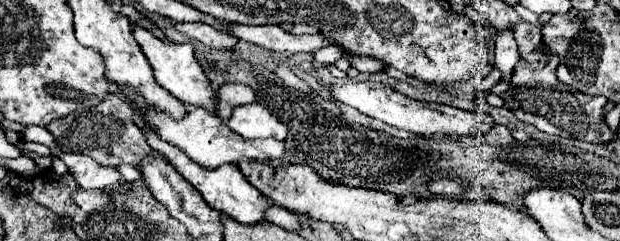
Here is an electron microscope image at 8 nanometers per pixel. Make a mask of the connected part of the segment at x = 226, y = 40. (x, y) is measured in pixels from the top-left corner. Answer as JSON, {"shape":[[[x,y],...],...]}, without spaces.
{"shape":[[[183,22],[183,24],[177,24],[177,30],[211,48],[235,48],[235,44],[237,44],[237,40],[233,36],[223,34],[203,22]]]}

